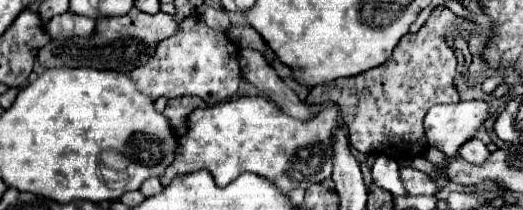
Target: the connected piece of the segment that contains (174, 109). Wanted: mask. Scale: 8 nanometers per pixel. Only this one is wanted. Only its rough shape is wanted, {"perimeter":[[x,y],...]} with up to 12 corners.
{"perimeter":[[199,97],[169,99],[163,113],[175,133],[187,133],[187,117],[207,107]]}

